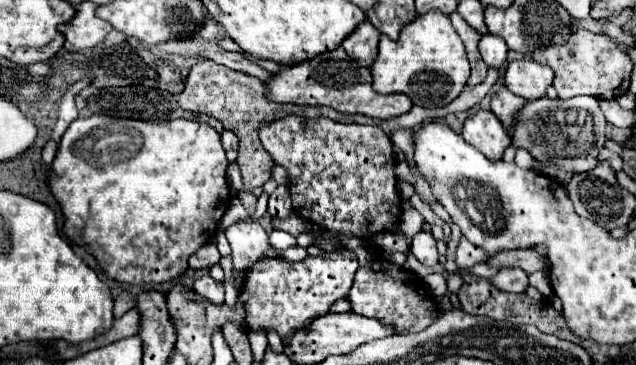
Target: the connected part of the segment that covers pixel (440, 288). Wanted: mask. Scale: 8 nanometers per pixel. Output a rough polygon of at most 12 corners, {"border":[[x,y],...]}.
{"border":[[439,273],[423,281],[435,297],[445,295],[446,280]]}

